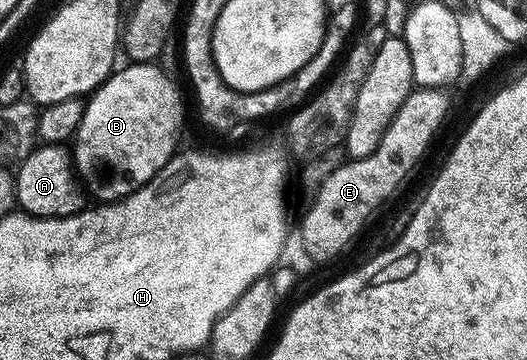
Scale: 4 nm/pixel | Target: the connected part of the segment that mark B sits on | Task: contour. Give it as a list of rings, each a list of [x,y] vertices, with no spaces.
[[[130,62],[128,66],[122,71],[121,68],[114,70],[113,74],[88,96],[77,126],[75,142],[71,147],[75,169],[88,194],[98,195],[98,200],[101,201],[126,199],[131,192],[138,191],[145,183],[150,183],[169,164],[169,160],[178,154],[177,138],[180,137],[181,126],[185,123],[185,107],[181,104],[181,95],[177,92],[176,85],[157,65]]]

